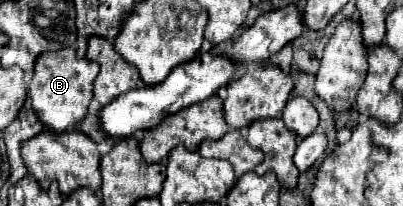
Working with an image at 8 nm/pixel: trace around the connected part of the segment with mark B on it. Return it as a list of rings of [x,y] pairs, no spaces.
[[[73,48],[59,52],[45,52],[35,62],[35,74],[29,84],[29,96],[37,118],[53,132],[67,132],[77,126],[93,98],[93,82],[99,74],[99,64],[87,58],[77,58]]]

